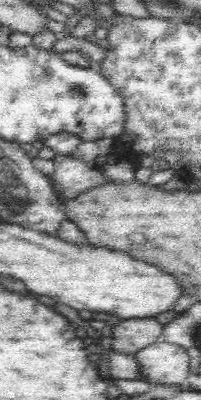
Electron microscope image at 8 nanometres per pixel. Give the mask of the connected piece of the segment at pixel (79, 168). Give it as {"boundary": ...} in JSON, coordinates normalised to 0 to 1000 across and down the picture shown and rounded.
{"boundary":[[[279,385],[264,400],[274,428],[264,453],[308,475],[318,498],[378,498],[423,478],[532,458],[567,458],[562,448],[517,443],[498,423],[438,423],[428,408],[408,408],[368,390],[313,390]]]}

